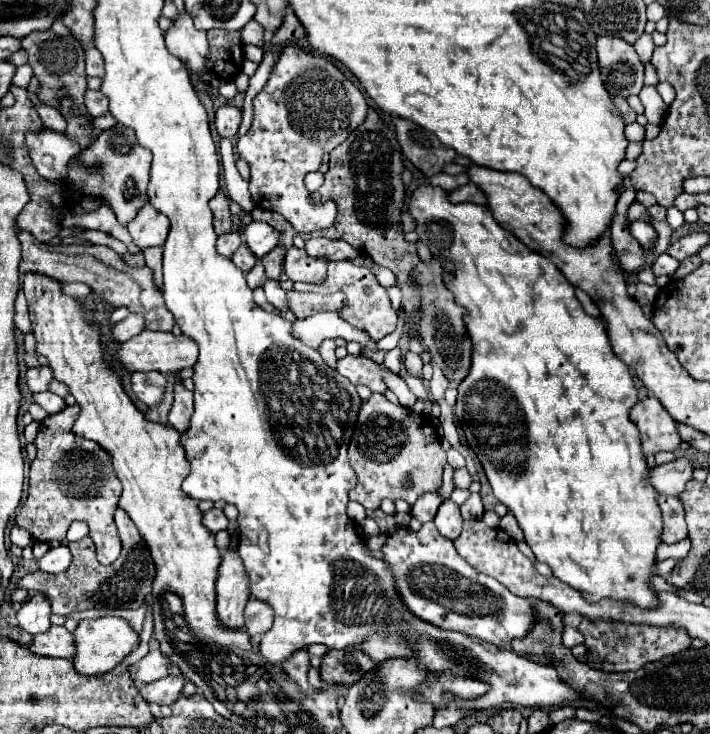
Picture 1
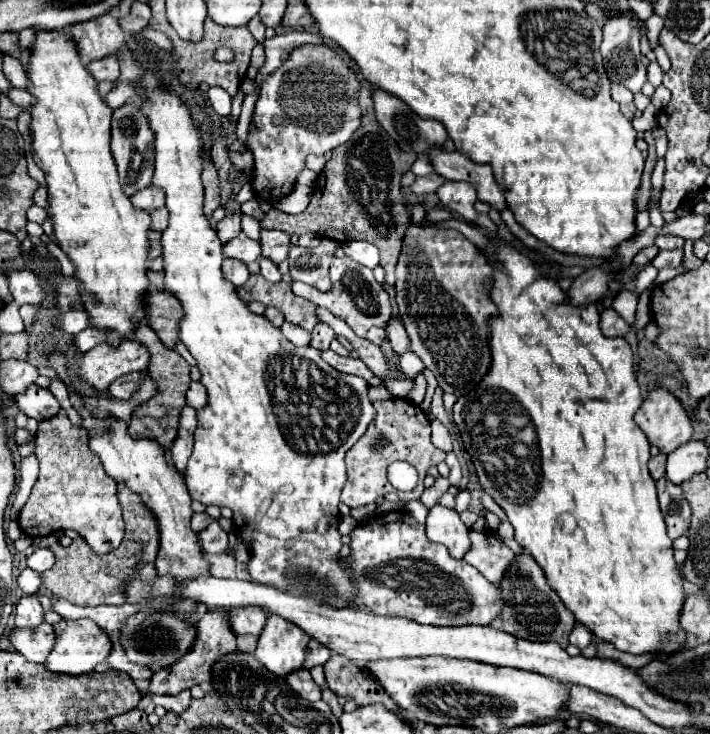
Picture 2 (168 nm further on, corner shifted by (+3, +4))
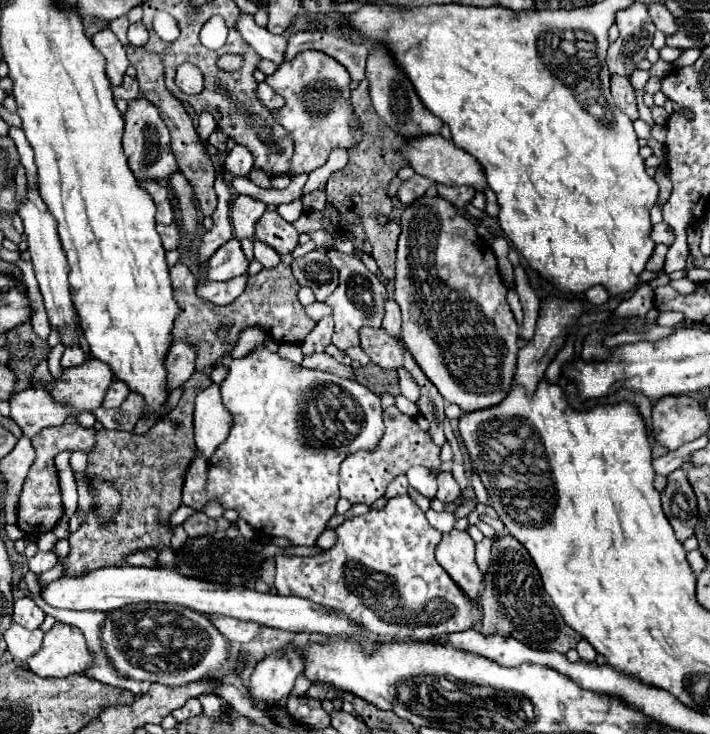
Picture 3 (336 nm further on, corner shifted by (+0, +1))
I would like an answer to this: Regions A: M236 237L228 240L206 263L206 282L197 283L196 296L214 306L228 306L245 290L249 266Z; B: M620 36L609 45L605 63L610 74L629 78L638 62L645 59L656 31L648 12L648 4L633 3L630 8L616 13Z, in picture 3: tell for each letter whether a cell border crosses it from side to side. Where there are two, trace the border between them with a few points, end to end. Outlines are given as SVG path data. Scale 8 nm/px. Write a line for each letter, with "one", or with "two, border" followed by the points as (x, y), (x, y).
A: two, border (246, 274), (238, 275), (226, 281), (206, 281)
B: one

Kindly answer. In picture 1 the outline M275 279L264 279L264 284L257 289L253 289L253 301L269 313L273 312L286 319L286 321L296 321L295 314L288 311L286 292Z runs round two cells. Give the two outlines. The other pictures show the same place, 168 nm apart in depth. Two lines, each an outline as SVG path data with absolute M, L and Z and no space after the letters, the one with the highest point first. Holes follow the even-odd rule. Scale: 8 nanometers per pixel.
M268 278L264 279L262 287L265 292L265 296L267 296L266 299L269 303L281 311L281 316L284 317L286 321L296 321L295 314L288 311L286 292L279 284L280 282L278 280Z
M258 287L257 289L253 289L253 301L257 303L261 307L261 309L264 309L265 311L268 311L269 313L273 312L276 313L276 315L282 315L281 311L273 306L269 301L267 301L265 296L265 292L263 291L263 287Z

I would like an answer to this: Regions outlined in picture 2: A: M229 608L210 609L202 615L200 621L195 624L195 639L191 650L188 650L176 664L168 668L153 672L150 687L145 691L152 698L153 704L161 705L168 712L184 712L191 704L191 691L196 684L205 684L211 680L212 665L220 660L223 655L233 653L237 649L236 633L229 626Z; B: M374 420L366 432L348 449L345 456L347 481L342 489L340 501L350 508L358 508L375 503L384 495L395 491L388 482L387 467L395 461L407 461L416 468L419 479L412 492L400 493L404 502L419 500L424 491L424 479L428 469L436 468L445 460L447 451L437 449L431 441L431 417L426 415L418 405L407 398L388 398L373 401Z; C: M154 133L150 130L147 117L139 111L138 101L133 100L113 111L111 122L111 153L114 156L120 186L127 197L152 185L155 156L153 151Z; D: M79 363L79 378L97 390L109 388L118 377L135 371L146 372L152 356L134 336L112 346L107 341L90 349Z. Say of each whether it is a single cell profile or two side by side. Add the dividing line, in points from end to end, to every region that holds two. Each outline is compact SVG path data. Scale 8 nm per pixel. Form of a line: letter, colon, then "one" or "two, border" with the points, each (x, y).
A: two, border (188, 690), (183, 689), (174, 695), (149, 694)
B: one
C: one
D: one

